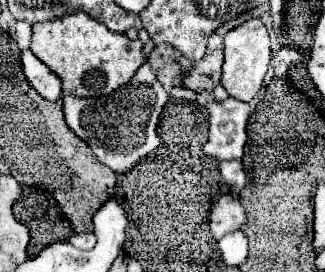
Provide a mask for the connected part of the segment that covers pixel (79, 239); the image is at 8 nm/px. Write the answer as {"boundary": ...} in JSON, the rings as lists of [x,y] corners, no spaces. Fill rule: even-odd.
{"boundary":[[[84,232],[84,234],[74,234],[66,238],[70,244],[78,246],[78,248],[94,248],[96,244],[96,236],[92,232]]]}

